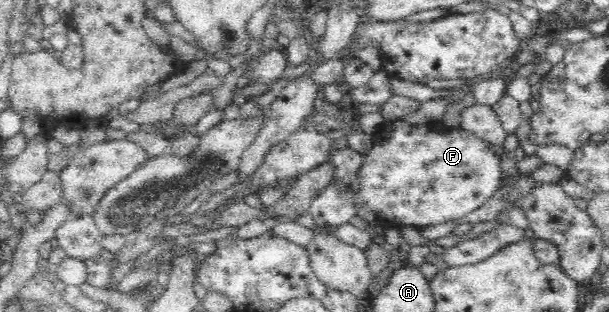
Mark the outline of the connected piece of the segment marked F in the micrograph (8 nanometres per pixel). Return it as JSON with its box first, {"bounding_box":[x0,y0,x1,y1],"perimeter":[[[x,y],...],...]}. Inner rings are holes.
{"bounding_box":[363,120,502,227],"perimeter":[[[407,120],[386,121],[373,135],[372,148],[363,162],[363,198],[375,209],[382,222],[391,225],[425,227],[459,220],[482,204],[487,204],[499,190],[502,180],[500,156],[495,145],[467,128],[452,128],[446,132],[429,131],[425,125]]]}

